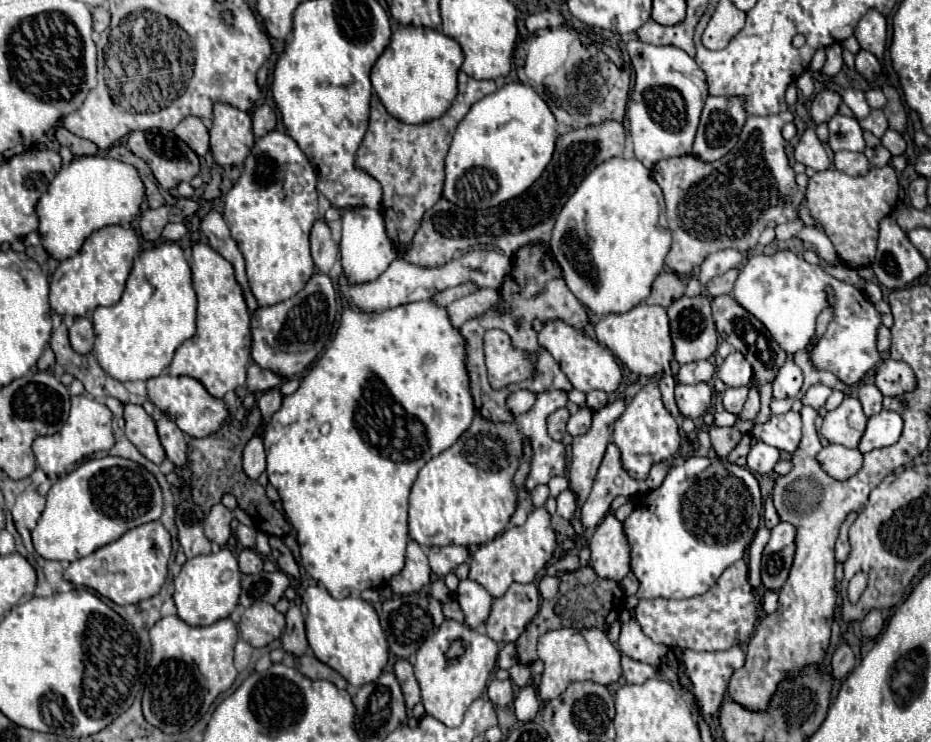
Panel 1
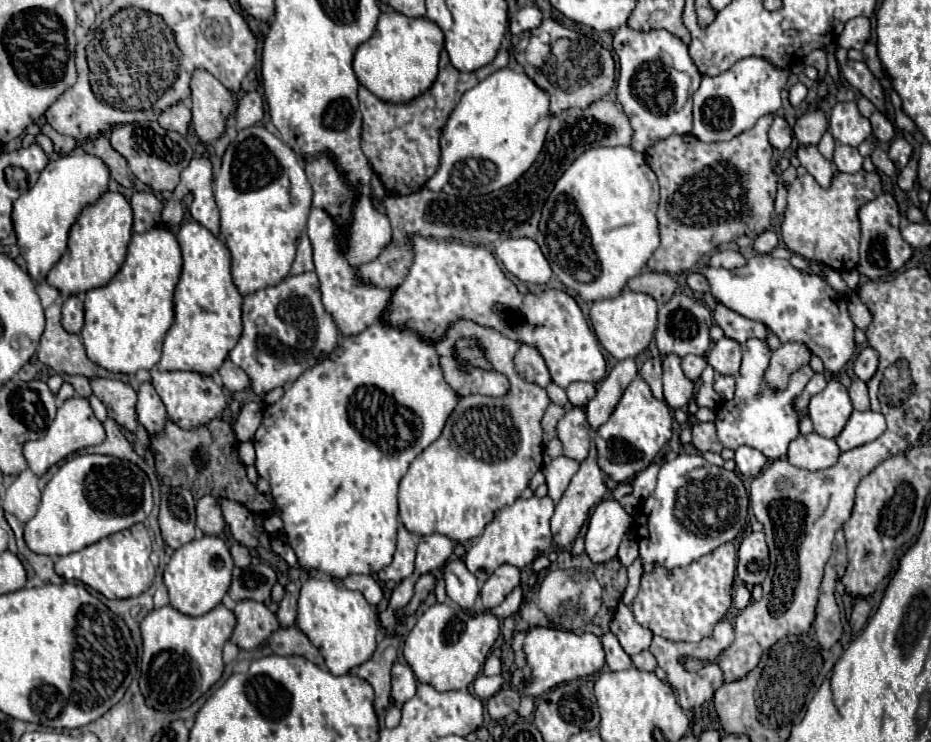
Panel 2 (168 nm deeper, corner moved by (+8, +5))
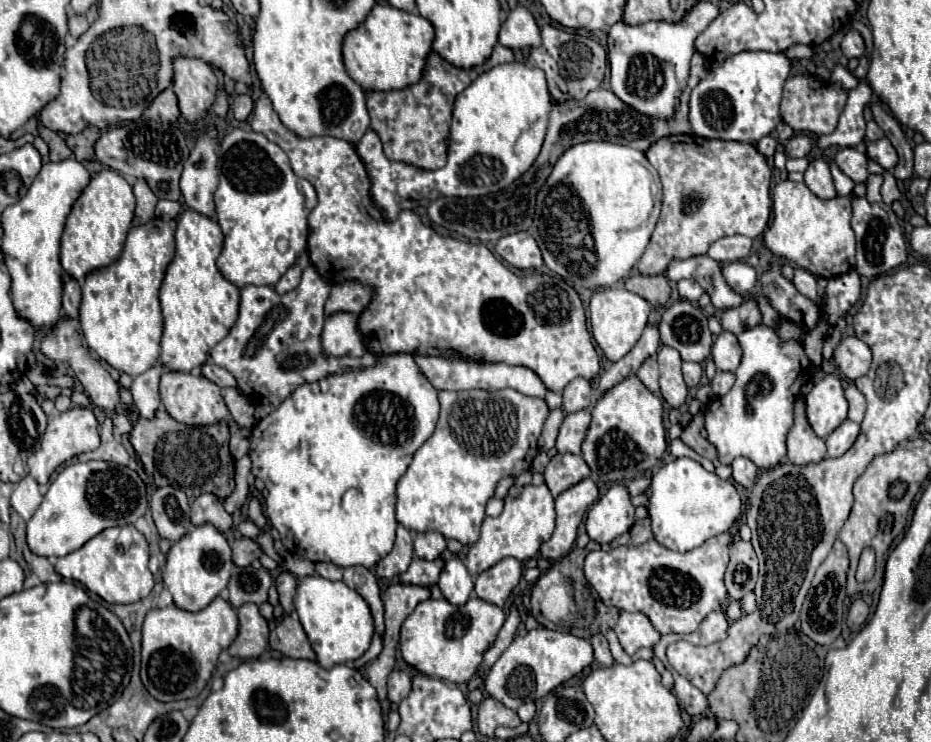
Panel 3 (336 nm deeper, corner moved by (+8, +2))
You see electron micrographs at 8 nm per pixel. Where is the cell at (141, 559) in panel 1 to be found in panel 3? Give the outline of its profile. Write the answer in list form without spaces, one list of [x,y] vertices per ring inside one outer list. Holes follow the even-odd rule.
[[[135,525],[111,527],[89,539],[81,549],[59,557],[55,571],[63,579],[75,579],[91,593],[97,593],[107,603],[135,603],[147,597],[153,589],[153,573],[149,571],[149,545]]]

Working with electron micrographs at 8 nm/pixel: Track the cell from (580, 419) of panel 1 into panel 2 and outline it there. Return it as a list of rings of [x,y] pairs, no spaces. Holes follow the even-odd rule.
[[[569,408],[567,414],[559,420],[557,436],[563,444],[563,454],[577,462],[583,462],[589,454],[591,444],[591,426],[587,422],[585,408]]]

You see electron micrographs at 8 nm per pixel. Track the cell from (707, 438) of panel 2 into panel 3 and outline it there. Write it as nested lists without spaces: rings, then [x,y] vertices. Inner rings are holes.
[[[697,413],[697,415],[693,417],[693,421],[683,429],[681,439],[683,439],[691,449],[695,449],[699,455],[703,455],[703,457],[707,457],[707,459],[715,461],[715,459],[717,459],[715,447],[713,447],[713,445],[711,445],[703,435],[701,435],[701,429],[705,427],[705,425],[703,425],[703,421],[705,421],[703,413]]]

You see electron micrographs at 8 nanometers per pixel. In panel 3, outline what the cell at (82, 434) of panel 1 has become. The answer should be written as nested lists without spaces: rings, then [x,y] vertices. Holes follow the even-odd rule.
[[[73,407],[73,409],[65,411],[65,413],[61,413],[59,417],[51,419],[49,425],[47,425],[45,435],[41,439],[41,451],[33,453],[27,459],[31,477],[35,477],[35,481],[39,481],[39,483],[47,483],[51,473],[53,473],[53,469],[57,469],[61,463],[73,459],[79,453],[97,449],[99,447],[97,425],[99,423],[97,423],[97,419],[95,419],[95,415],[93,415],[93,411],[89,407]]]

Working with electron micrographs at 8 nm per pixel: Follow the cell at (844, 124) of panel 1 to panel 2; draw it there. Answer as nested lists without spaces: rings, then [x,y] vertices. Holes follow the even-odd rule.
[[[855,100],[835,104],[829,118],[829,130],[837,142],[849,146],[859,146],[873,132],[871,122],[859,114]]]

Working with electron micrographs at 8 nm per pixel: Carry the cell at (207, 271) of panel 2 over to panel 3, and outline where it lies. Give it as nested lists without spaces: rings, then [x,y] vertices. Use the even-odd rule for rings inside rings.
[[[191,209],[177,219],[175,257],[161,285],[161,309],[165,319],[161,339],[161,363],[171,371],[193,371],[207,363],[207,353],[227,337],[239,315],[239,289],[229,283],[215,261],[223,249],[223,233],[217,221]]]

